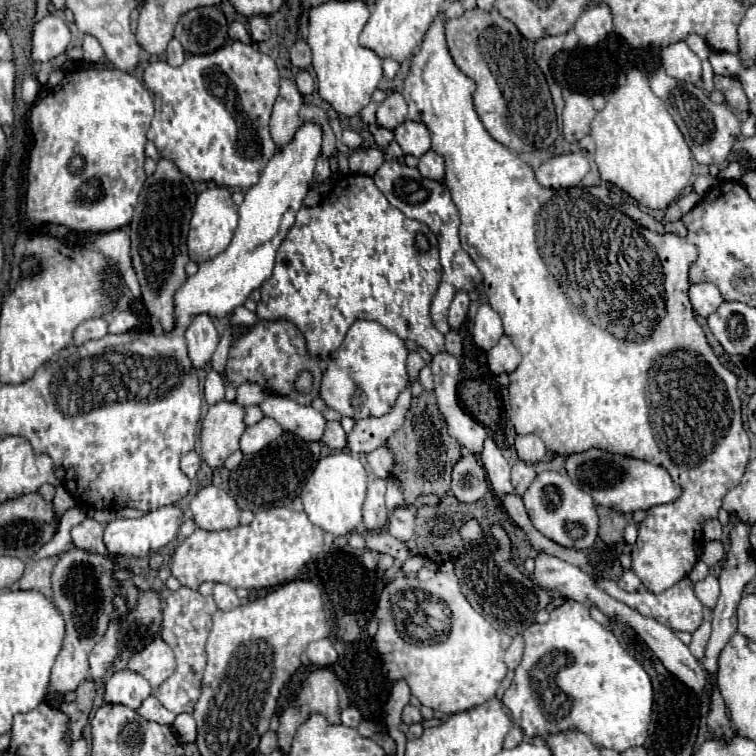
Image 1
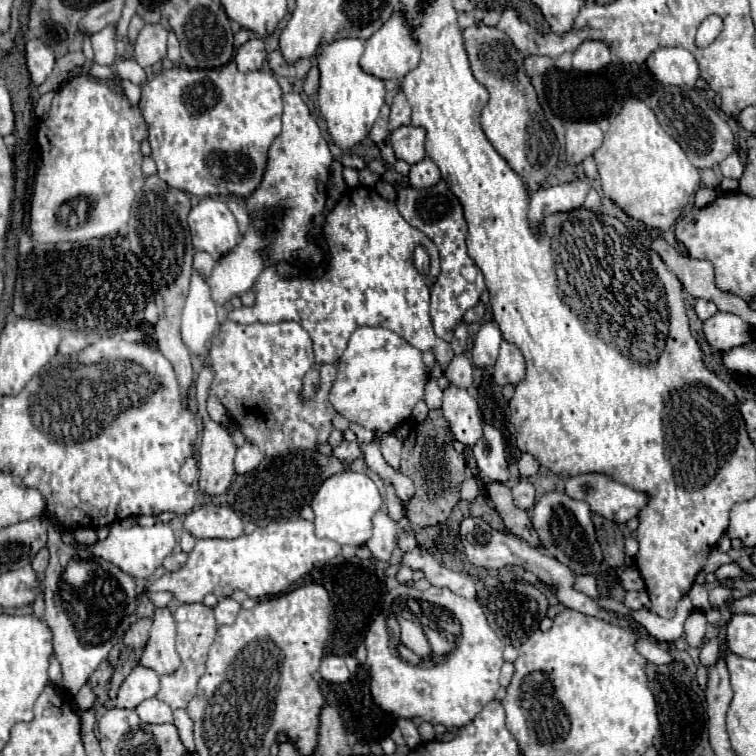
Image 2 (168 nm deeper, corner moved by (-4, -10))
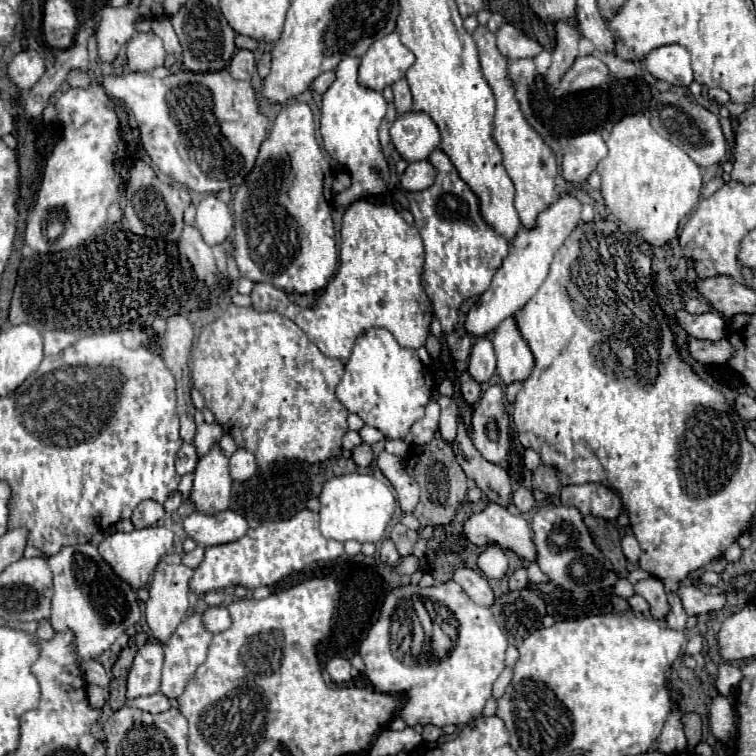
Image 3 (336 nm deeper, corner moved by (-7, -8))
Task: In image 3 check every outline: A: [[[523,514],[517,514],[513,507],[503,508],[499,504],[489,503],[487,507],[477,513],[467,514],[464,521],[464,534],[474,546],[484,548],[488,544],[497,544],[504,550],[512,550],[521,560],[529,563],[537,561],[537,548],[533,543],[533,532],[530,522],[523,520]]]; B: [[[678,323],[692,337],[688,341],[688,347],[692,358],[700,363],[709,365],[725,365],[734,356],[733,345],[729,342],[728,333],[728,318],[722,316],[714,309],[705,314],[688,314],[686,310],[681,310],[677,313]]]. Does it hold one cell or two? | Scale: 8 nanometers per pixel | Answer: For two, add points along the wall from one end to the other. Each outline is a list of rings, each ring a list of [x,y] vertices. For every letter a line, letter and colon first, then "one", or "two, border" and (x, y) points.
A: one
B: two, border (692, 337), (710, 340), (725, 337)

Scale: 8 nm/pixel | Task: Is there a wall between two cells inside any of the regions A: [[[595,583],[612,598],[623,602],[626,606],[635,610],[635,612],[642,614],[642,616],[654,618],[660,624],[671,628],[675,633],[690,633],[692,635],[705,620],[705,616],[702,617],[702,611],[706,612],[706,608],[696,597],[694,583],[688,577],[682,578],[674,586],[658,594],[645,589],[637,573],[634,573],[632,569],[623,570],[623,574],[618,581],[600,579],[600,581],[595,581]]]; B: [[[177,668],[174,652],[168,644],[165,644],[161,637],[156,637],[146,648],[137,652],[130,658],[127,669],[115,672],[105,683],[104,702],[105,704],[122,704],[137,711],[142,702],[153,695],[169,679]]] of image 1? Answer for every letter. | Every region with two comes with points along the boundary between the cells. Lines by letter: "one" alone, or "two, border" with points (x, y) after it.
A: two, border (617, 581), (616, 583), (627, 591), (637, 590), (642, 586)
B: two, border (127, 669), (140, 674), (149, 684), (152, 691)

